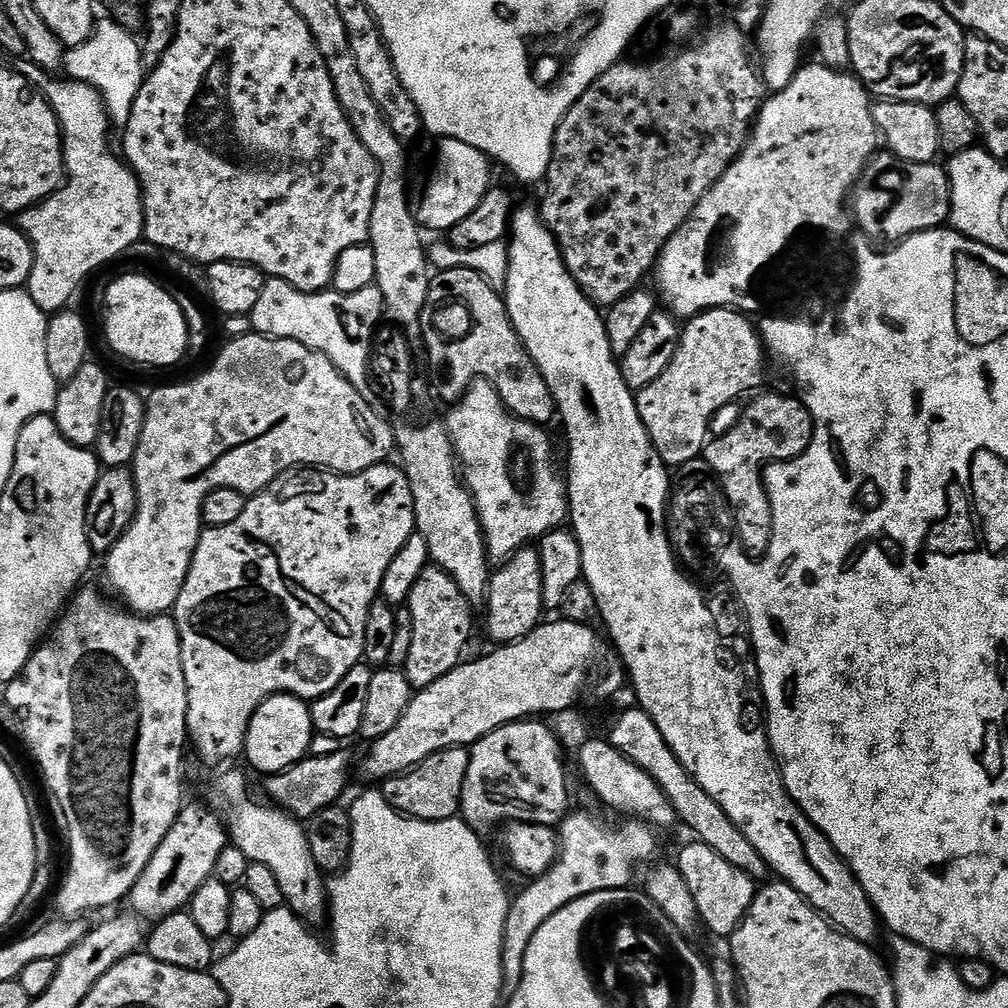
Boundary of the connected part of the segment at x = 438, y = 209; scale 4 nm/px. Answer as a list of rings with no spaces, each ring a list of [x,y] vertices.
[[[441,139],[439,144],[440,149],[436,152],[436,165],[432,168],[432,177],[429,178],[428,185],[424,188],[424,197],[420,200],[420,208],[418,204],[414,215],[421,229],[428,231],[429,228],[432,232],[448,234],[451,233],[454,226],[458,226],[458,222],[462,222],[462,218],[466,218],[466,214],[470,214],[470,210],[478,207],[493,180],[492,172],[488,169],[488,164],[490,165],[489,157],[478,151],[477,148],[457,140]]]

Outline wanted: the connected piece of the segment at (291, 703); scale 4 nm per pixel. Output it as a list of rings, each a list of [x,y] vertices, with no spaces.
[[[277,694],[263,700],[252,716],[243,755],[263,774],[279,774],[309,755],[313,735],[311,707],[299,696]]]

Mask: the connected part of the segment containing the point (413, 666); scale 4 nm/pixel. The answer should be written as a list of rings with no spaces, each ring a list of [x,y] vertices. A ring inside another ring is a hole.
[[[429,566],[424,569],[422,574],[418,574],[418,582],[414,582],[414,590],[410,590],[406,607],[412,615],[414,630],[412,631],[408,661],[404,663],[402,671],[408,681],[412,683],[413,689],[419,690],[438,682],[438,678],[450,674],[450,670],[454,670],[462,662],[463,656],[460,655],[463,654],[464,647],[467,646],[468,639],[472,636],[474,605],[466,598],[466,594],[462,594],[462,590],[458,590],[458,582],[454,582],[454,578],[449,572]]]

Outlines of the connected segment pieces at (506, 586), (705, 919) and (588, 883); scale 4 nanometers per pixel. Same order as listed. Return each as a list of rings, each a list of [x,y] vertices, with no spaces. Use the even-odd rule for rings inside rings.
[[[521,546],[510,559],[503,561],[500,568],[491,573],[488,581],[488,632],[496,639],[497,645],[513,644],[536,629],[545,615],[544,595],[542,594],[542,562],[539,551],[532,546]]]
[[[691,842],[674,860],[674,867],[686,878],[686,886],[690,886],[690,895],[694,897],[694,906],[698,906],[701,925],[709,928],[716,936],[730,938],[738,930],[738,926],[746,918],[750,906],[758,891],[757,881],[751,880],[738,866],[730,866],[722,854],[710,850],[710,846],[699,842]]]
[[[584,812],[572,815],[565,815],[559,825],[560,855],[556,857],[552,869],[529,879],[525,883],[528,885],[517,896],[515,893],[511,897],[506,926],[502,930],[504,985],[500,988],[501,997],[511,998],[518,990],[526,966],[526,950],[530,946],[530,938],[538,934],[542,922],[586,894],[629,887],[633,883],[632,875],[636,872],[636,864],[647,865],[647,860],[656,852],[657,833],[635,818],[625,819],[621,828],[608,829],[596,816],[587,816]]]

